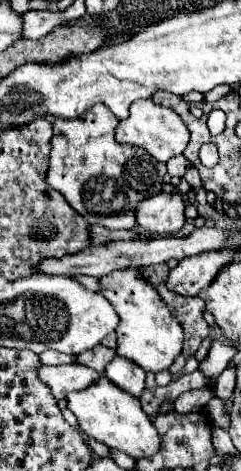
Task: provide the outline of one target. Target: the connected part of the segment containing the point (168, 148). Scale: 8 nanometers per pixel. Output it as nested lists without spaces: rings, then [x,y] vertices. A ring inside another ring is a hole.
[[[138,100],[130,106],[130,116],[116,126],[116,140],[120,144],[140,146],[156,160],[168,162],[172,156],[182,154],[188,146],[188,128],[174,110],[158,106],[152,100]]]

